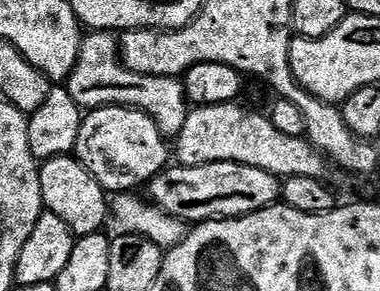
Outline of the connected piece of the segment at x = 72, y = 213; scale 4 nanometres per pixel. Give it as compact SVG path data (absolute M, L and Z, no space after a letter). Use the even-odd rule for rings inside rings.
M75 155L55 156L43 161L40 164L40 185L45 209L58 214L58 218L70 226L73 236L89 236L105 227L110 205L109 193L105 192L98 178L94 178L94 174L90 174L90 170L86 170L86 166L82 166Z

